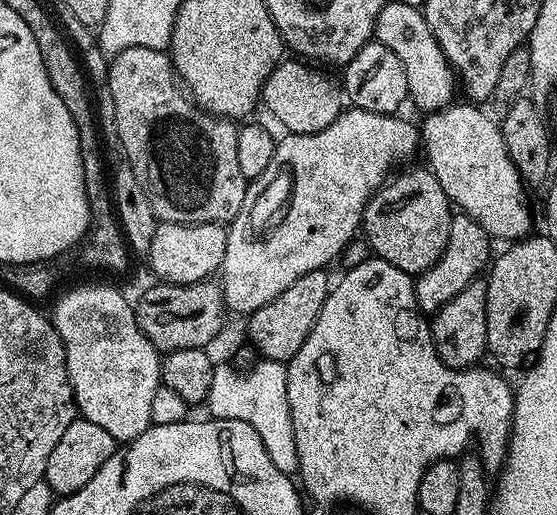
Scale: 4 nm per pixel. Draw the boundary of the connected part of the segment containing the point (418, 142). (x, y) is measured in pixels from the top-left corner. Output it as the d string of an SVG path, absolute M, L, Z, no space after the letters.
M348 107L341 111L328 127L312 134L289 132L281 136L276 143L273 166L288 165L292 172L292 198L288 201L288 210L284 218L272 229L272 234L265 241L251 241L244 237L243 216L234 218L227 226L226 255L220 264L218 284L224 290L224 303L229 310L243 315L251 315L266 303L278 299L290 283L302 279L310 271L328 267L332 260L339 258L349 245L352 237L361 228L364 219L364 208L372 194L393 176L394 170L401 163L408 163L422 145L422 133L404 118L404 115L375 113Z

